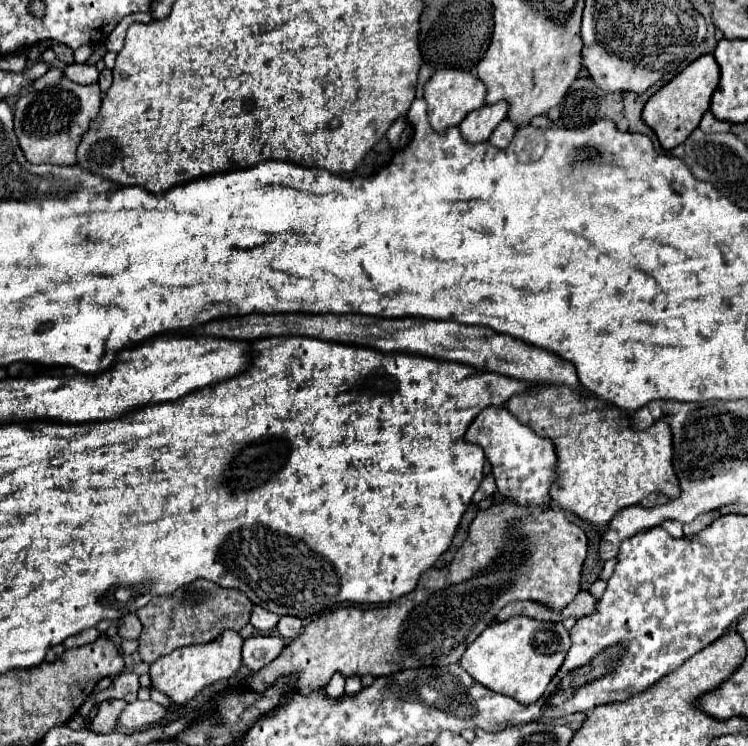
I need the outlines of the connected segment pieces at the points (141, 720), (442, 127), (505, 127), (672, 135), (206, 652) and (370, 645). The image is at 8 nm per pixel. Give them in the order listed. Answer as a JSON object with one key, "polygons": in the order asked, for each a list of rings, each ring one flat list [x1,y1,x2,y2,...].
{"polygons":[[[152,699,134,701,134,703,128,703,118,727,120,729,122,727,124,729,146,729,150,725,156,725,160,719,164,719,166,713,168,713,168,707,154,703]],[[438,69,424,87,424,99,428,103,428,117,430,117,432,129,438,133,444,133,448,127,458,127,470,111,486,103,486,87,478,77,474,77,468,71]],[[510,119,500,121,500,125,496,127,496,131,490,135,490,143,494,143,494,147,500,147,500,149,508,147,510,141,512,141,512,137,514,137,514,133,516,133,516,129,518,127]],[[706,53,706,55,700,55,696,61,692,61,678,77,674,77,658,93,654,93,650,97,650,101,644,107,642,119,648,127,652,127,656,131,660,145,664,149,678,147,698,127,702,115,710,107,710,97,718,87,718,79,720,79,720,67,718,67,714,55]],[[224,631,218,639,206,645,188,645,178,647,172,653,160,657,156,663,150,665,152,687,166,693,174,703,182,705,194,699,204,687,230,679,242,665,242,643,244,639,236,631]],[[504,499,500,505,478,511,454,561,444,569,424,571,410,595,386,607,344,607,314,619,274,663,252,673,238,687,262,695,280,677,294,675,292,691,280,699,280,707,288,703,292,693,322,691,334,673,384,677,404,669,458,663,466,647,494,621,504,605,530,599,552,611,562,611,580,591,584,559,586,535,568,521,564,511,550,509,526,515]]]}

